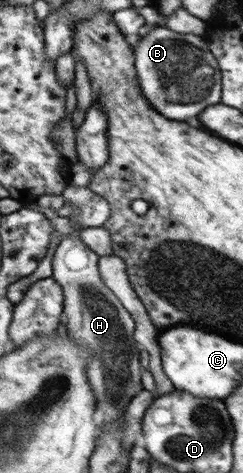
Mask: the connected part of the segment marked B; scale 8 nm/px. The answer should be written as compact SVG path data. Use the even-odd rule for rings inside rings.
M156 25L147 30L143 36L137 36L133 40L137 40L137 42L133 42L133 54L135 55L139 88L154 111L158 111L164 117L172 120L184 121L188 117L198 117L206 107L221 102L222 73L217 59L207 46L205 35L177 33L165 25Z

